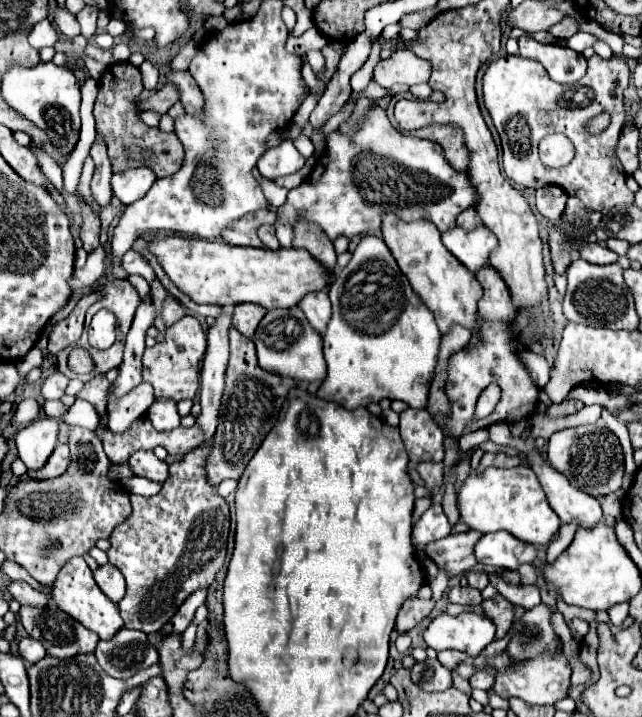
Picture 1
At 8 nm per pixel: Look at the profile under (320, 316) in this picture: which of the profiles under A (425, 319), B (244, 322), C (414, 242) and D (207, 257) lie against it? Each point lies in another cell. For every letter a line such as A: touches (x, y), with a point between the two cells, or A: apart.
A: touches (331, 311)
B: apart
C: apart
D: touches (311, 292)

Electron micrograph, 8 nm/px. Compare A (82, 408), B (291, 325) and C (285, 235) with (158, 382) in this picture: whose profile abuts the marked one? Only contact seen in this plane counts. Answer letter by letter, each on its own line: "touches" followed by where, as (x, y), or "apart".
A: apart
B: apart
C: apart

